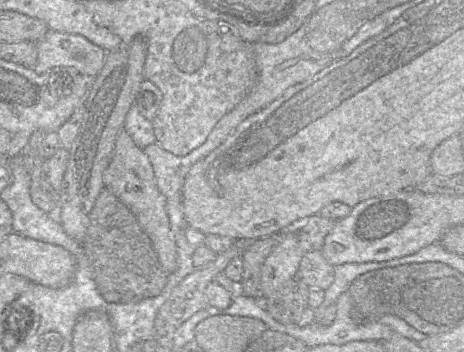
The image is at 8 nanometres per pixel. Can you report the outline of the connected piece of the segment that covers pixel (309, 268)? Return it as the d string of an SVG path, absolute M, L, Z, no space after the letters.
M310 251L303 255L296 277L310 289L325 291L334 281L334 266L326 261L321 251Z

